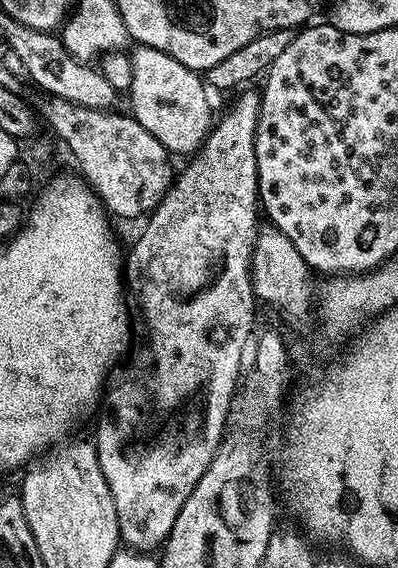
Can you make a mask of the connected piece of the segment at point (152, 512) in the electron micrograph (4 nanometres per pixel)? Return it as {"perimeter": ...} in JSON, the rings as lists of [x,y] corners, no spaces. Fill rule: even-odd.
{"perimeter":[[[201,411],[201,421],[203,436],[200,439],[191,437],[187,444],[178,448],[160,445],[157,449],[144,451],[122,451],[119,447],[101,449],[99,468],[109,485],[113,509],[117,509],[120,540],[130,550],[158,552],[180,522],[179,510],[183,502],[192,498],[197,481],[201,481],[201,473],[207,471],[228,429],[228,415],[224,411]]]}

